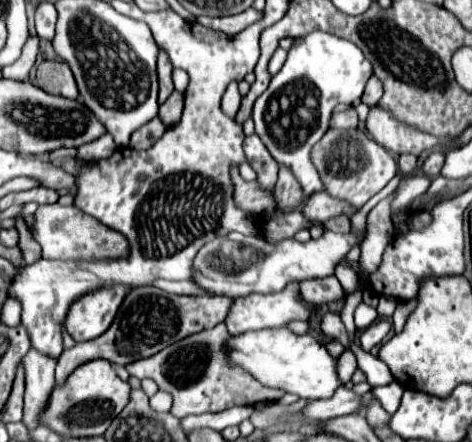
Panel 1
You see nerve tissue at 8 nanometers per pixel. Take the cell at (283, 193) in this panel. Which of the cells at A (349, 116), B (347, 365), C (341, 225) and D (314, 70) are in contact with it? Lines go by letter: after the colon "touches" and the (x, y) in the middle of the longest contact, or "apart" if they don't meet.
A: apart
B: apart
C: apart
D: touches (295, 177)

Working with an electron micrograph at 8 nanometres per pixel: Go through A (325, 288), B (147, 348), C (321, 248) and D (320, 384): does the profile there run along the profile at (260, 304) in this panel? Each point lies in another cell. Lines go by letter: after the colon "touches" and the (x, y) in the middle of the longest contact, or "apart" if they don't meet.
A: touches (300, 294)
B: touches (228, 310)
C: touches (266, 293)
D: touches (259, 330)

